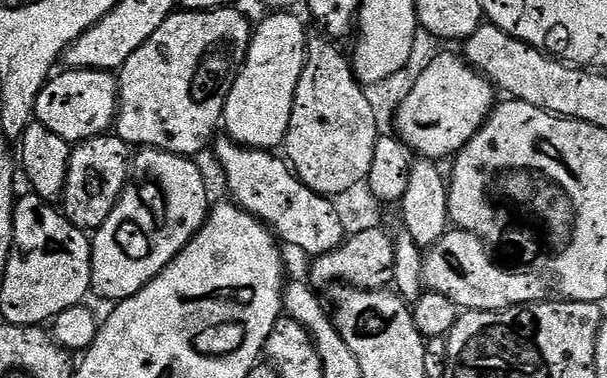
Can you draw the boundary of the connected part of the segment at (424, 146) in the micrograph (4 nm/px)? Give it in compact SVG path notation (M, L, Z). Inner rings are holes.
M439 54L419 75L411 86L411 91L403 98L399 111L395 114L395 122L399 125L398 137L406 142L407 146L420 158L432 160L450 159L459 153L463 146L473 138L483 126L491 111L497 105L496 87L486 74L470 65L466 58L455 54Z

